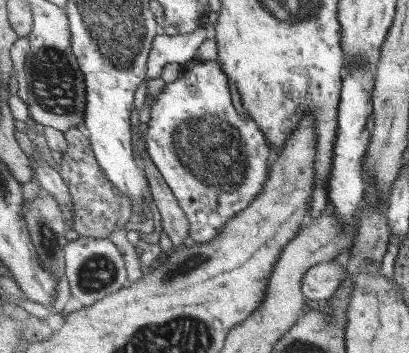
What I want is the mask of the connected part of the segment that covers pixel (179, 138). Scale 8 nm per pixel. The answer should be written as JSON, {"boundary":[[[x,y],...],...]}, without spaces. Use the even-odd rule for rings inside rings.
{"boundary":[[[202,60],[188,72],[182,68],[183,65],[179,77],[166,84],[164,92],[151,107],[146,149],[190,220],[192,243],[199,245],[211,243],[215,237],[222,235],[230,220],[259,198],[271,172],[268,170],[268,158],[272,154],[272,146],[258,124],[250,116],[248,119],[242,118],[234,108],[234,96],[228,86],[229,77],[218,60]]]}

